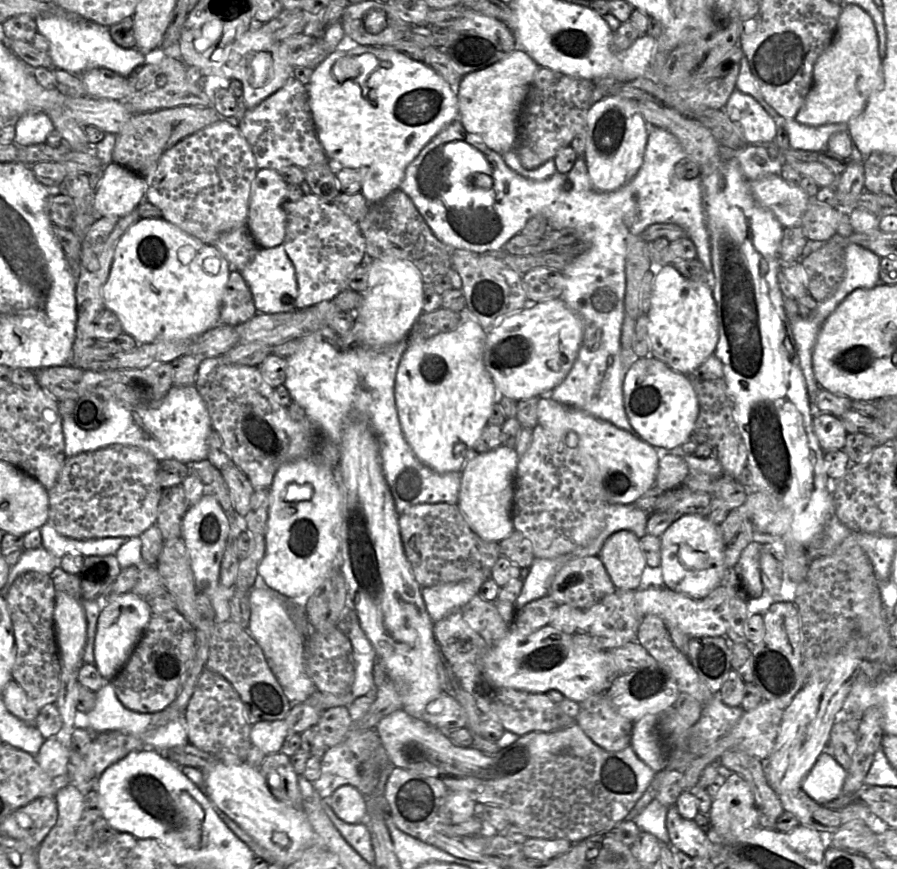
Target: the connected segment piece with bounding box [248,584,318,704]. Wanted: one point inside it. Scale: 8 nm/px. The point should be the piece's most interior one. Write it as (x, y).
(270, 625)

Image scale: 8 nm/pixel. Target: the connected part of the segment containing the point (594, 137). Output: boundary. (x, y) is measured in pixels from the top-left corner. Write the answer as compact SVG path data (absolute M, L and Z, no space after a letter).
M614 96L594 103L586 117L586 132L585 162L593 187L611 192L632 180L643 163L649 128L631 103Z

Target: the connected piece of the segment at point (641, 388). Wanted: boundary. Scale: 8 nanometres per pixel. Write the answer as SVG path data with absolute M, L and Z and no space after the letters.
M640 357L630 366L623 383L623 401L631 427L653 447L672 449L693 434L699 414L695 388L686 373L673 370L656 357Z

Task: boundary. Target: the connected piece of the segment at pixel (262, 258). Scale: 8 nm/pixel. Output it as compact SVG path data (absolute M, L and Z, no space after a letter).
M282 245L259 249L253 261L241 272L253 296L259 314L279 314L296 309L298 285L295 268Z

